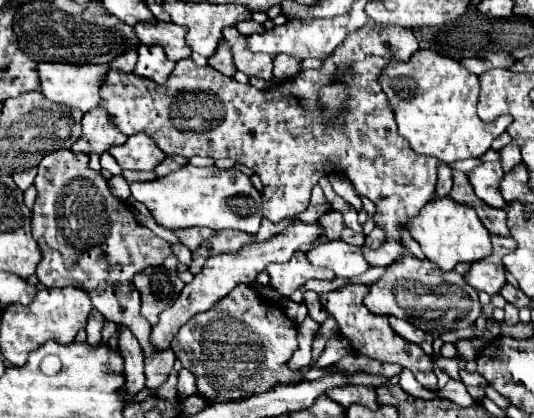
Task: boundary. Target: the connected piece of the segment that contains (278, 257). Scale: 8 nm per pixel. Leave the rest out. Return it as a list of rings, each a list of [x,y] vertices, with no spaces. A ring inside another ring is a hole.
[[[297,221],[295,225],[287,227],[283,233],[261,241],[261,243],[253,243],[253,245],[245,245],[241,251],[237,253],[225,253],[225,255],[215,255],[209,257],[203,271],[199,275],[193,277],[191,283],[187,283],[183,287],[183,291],[179,293],[179,297],[175,299],[175,303],[163,311],[159,315],[159,323],[155,327],[151,327],[151,337],[149,343],[151,347],[157,349],[167,349],[175,337],[175,333],[179,331],[179,327],[183,323],[187,323],[187,319],[191,319],[197,313],[203,313],[207,309],[211,309],[219,299],[223,299],[231,289],[235,289],[239,283],[249,285],[251,281],[255,281],[255,277],[269,265],[269,263],[285,263],[291,259],[291,255],[305,243],[311,243],[313,239],[317,239],[321,235],[321,229],[317,223],[313,225],[305,225],[303,221]]]

